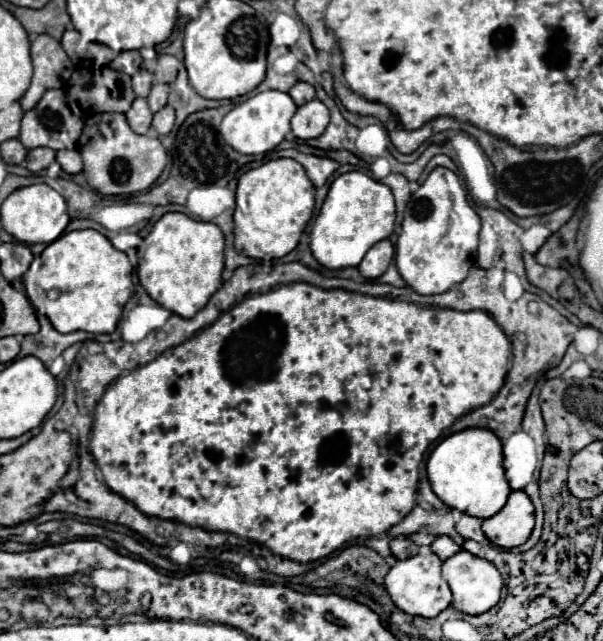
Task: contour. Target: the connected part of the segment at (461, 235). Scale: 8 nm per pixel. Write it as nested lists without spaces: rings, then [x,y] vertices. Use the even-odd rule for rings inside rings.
[[[434,168],[412,194],[396,242],[396,266],[404,282],[418,294],[442,294],[460,284],[474,266],[480,218],[468,204],[458,176],[448,168]]]

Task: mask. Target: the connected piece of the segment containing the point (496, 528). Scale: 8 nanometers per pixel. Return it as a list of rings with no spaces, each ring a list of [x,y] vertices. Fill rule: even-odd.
[[[520,490],[512,492],[506,506],[482,522],[486,538],[500,548],[516,548],[524,544],[534,528],[534,506]]]

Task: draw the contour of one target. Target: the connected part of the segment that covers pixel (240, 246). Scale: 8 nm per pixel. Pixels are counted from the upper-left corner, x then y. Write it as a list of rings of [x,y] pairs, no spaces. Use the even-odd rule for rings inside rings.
[[[276,158],[240,176],[235,191],[234,248],[236,252],[272,263],[292,252],[314,214],[314,186],[304,168],[290,158]]]

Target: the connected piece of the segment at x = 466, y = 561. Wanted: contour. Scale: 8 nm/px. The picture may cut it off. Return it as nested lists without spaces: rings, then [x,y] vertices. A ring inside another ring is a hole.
[[[460,550],[454,556],[450,556],[448,560],[444,560],[442,576],[444,576],[444,580],[448,582],[448,586],[452,590],[452,606],[458,612],[476,616],[476,614],[482,614],[482,612],[490,610],[500,600],[502,576],[496,570],[496,566],[492,562],[484,560],[484,558],[478,558],[470,552],[466,552],[466,550]]]

